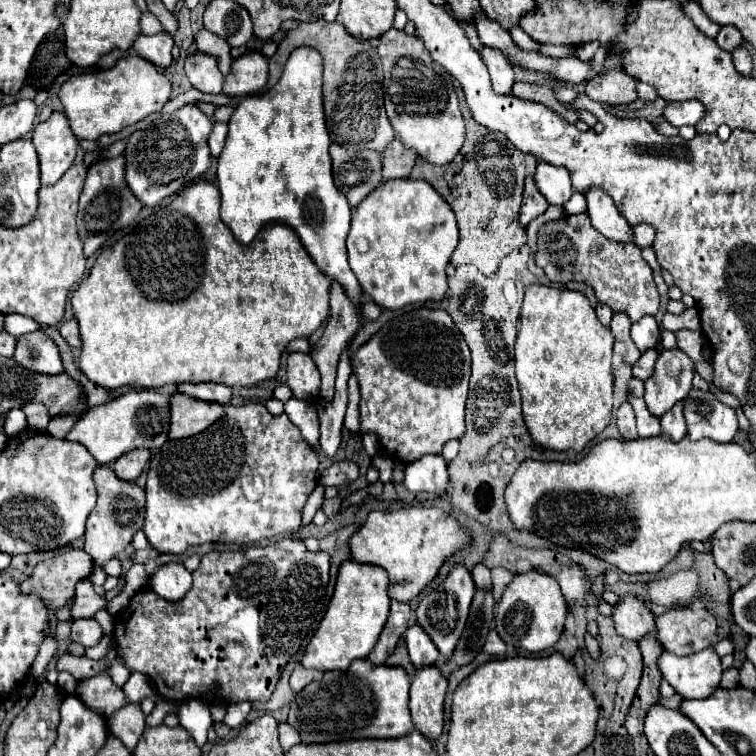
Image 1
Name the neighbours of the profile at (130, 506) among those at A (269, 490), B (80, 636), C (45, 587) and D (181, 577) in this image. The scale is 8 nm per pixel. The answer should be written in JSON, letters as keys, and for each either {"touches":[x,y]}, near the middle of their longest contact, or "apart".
{"A":{"touches":[144,508]},"B":"apart","C":{"touches":[90,555]},"D":"apart"}

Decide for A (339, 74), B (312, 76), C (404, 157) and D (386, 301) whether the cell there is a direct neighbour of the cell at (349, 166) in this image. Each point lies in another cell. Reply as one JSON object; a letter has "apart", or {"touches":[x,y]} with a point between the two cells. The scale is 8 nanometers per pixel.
{"A":{"touches":[371,149]},"B":{"touches":[338,189]},"C":{"touches":[381,169]},"D":{"touches":[365,196]}}

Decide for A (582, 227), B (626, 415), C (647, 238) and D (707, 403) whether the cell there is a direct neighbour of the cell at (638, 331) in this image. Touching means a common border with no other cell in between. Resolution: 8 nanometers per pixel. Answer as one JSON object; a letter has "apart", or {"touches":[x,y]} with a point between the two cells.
{"A":{"touches":[642,317]},"B":"apart","C":"apart","D":"apart"}

